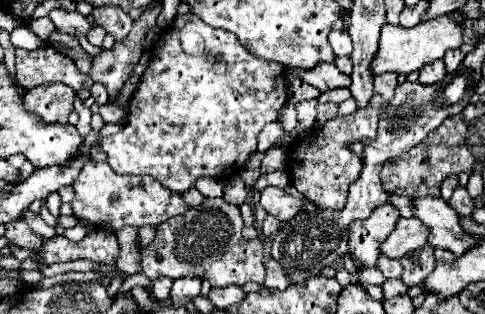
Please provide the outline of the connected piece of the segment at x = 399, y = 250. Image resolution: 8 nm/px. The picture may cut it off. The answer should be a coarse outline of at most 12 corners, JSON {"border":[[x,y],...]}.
{"border":[[400,218],[380,244],[388,258],[402,258],[426,244],[420,220]]}

